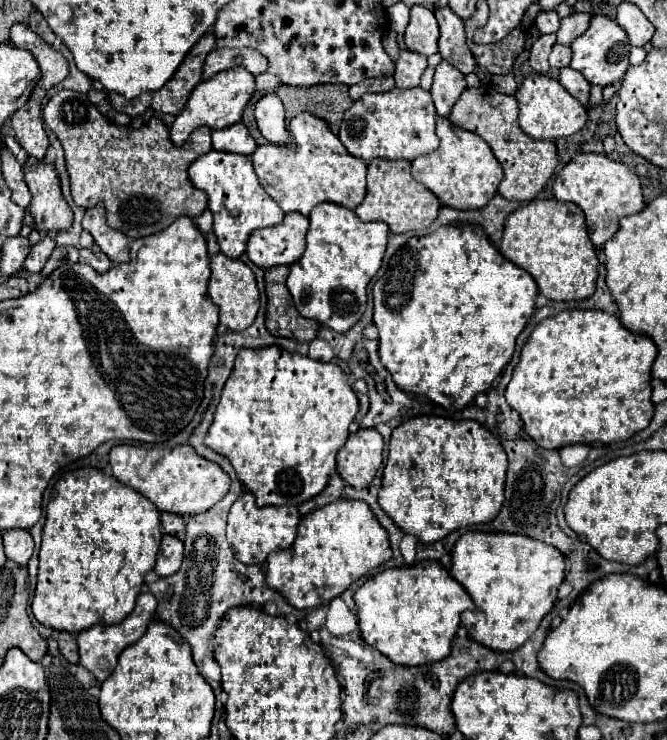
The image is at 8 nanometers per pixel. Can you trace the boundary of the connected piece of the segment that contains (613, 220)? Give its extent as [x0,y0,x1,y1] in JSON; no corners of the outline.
[554,154,646,248]

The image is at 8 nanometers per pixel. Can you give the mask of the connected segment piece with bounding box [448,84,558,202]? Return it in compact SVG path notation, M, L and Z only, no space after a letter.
M482 84L478 88L466 88L456 100L452 114L448 118L452 126L464 128L468 132L476 132L492 148L496 160L502 164L502 170L504 170L504 180L498 192L506 200L516 200L516 202L534 200L538 192L546 186L546 182L552 178L558 166L556 146L554 142L548 142L548 140L542 140L542 142L532 140L520 130L518 102L514 96L496 92L492 84Z

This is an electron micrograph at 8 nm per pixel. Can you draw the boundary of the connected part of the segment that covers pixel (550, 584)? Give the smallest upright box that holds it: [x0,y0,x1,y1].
[450,532,566,652]

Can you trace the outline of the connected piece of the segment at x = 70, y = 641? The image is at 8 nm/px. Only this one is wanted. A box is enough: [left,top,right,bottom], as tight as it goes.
[58,632,78,664]

